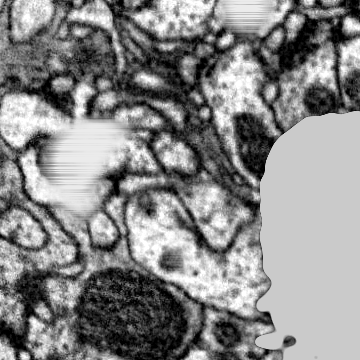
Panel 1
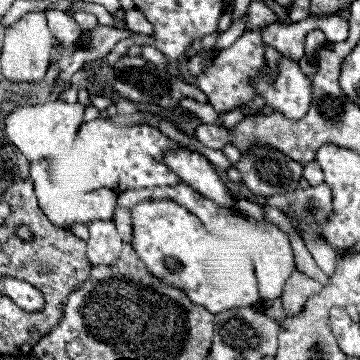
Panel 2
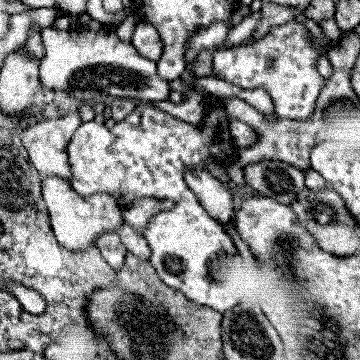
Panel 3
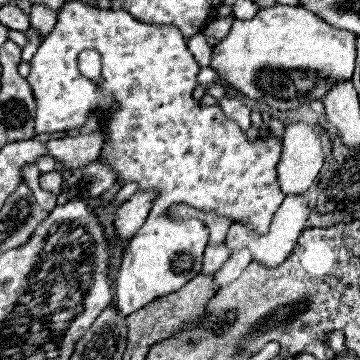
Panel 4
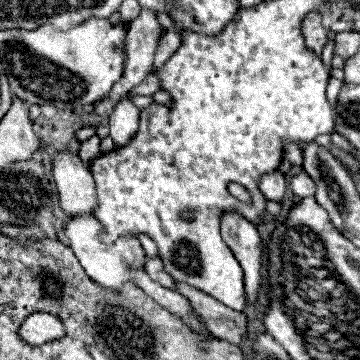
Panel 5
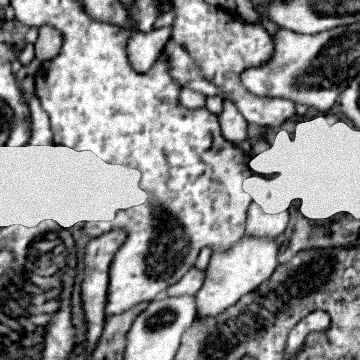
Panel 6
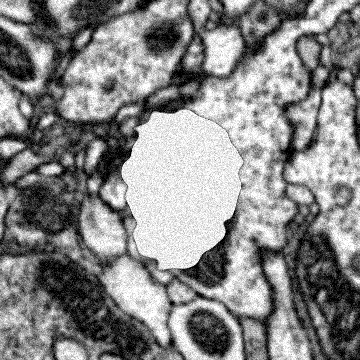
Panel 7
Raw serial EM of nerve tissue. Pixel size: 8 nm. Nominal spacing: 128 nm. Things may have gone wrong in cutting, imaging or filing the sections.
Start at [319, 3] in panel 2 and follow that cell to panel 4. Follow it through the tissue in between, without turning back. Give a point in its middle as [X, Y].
[42, 19]

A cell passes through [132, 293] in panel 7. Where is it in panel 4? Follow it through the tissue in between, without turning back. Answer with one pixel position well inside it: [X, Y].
[269, 251]

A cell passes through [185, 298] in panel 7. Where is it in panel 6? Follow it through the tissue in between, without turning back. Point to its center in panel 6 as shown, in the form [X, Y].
[189, 286]

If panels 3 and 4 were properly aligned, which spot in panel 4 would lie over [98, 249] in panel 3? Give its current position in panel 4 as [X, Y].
[261, 249]

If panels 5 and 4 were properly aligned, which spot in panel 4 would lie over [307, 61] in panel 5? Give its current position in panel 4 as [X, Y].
[52, 61]

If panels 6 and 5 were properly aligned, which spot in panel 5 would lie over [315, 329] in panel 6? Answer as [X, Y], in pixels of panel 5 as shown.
[44, 329]

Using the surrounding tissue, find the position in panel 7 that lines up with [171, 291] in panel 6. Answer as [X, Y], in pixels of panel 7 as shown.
[188, 291]

